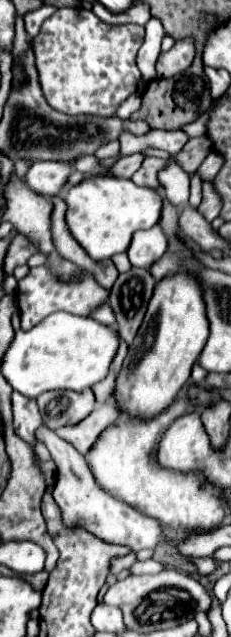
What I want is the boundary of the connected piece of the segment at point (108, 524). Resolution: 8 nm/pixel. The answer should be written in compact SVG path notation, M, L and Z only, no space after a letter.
M45 425L41 431L37 431L37 439L47 445L51 459L57 465L57 483L53 487L53 499L59 505L65 527L81 527L81 529L89 531L91 535L95 535L97 539L113 543L113 545L129 547L133 553L137 553L141 549L157 547L159 537L161 537L161 529L157 529L157 521L137 513L137 509L133 509L131 505L125 505L123 501L105 493L95 483L83 455L73 445L69 445L61 437L57 437Z

